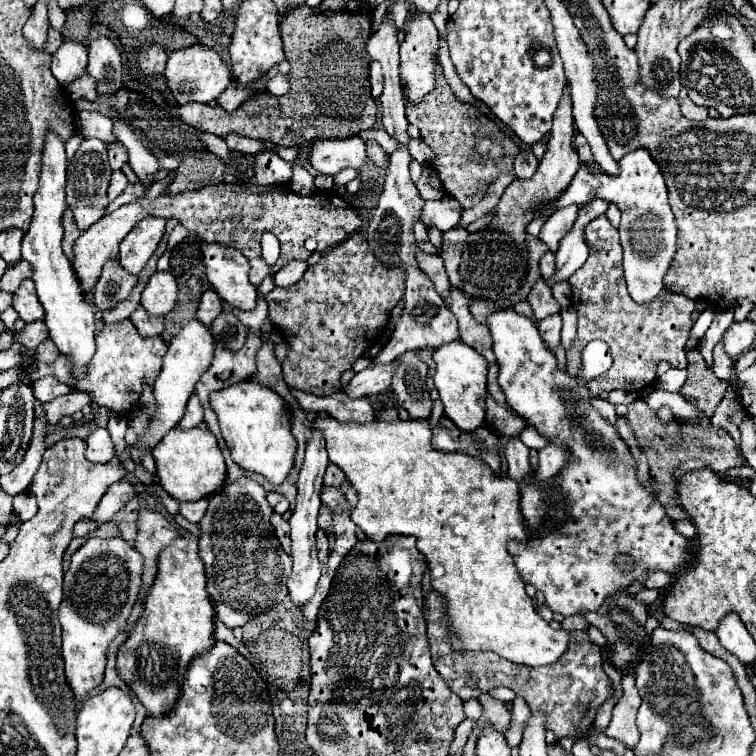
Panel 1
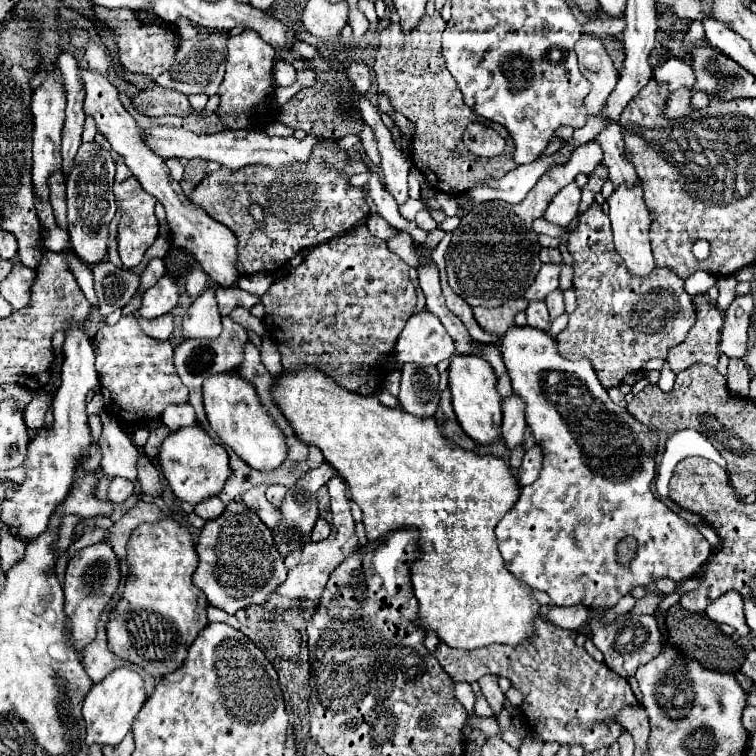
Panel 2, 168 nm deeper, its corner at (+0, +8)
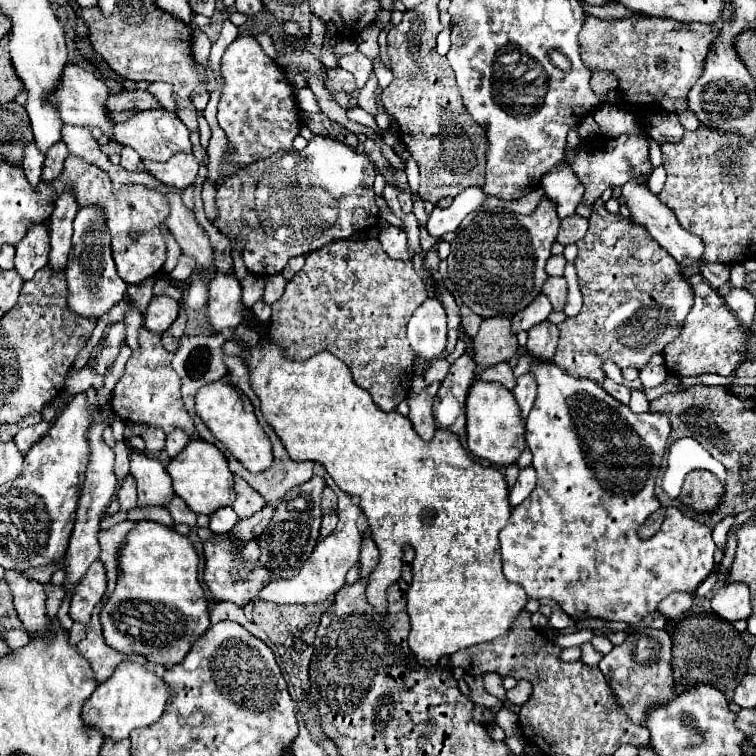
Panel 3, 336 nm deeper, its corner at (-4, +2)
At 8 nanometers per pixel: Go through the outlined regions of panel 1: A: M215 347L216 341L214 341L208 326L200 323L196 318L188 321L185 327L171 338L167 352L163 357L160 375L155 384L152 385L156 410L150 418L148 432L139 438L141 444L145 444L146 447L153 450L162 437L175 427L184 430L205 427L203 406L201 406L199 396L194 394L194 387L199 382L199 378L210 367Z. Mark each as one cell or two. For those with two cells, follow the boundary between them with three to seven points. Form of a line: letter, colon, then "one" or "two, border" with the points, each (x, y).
A: two, border (193, 394), (186, 401), (184, 413), (176, 424), (177, 426)

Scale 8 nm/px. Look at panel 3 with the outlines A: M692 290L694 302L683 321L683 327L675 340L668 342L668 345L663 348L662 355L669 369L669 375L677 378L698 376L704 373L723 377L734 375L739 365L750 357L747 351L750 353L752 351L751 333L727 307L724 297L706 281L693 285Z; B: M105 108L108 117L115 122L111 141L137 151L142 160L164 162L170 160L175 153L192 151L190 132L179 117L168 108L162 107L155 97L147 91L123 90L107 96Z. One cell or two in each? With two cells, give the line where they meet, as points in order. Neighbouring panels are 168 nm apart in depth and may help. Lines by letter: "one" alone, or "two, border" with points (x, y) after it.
A: one
B: two, border (161, 107), (143, 109), (127, 120), (115, 124)

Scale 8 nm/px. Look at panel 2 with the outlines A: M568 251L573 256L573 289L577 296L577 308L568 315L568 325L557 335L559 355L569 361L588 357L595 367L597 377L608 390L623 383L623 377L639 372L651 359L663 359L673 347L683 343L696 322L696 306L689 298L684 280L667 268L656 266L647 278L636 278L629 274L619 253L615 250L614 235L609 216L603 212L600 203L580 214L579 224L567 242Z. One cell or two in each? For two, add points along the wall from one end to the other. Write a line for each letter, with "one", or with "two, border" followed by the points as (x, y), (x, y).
A: one

